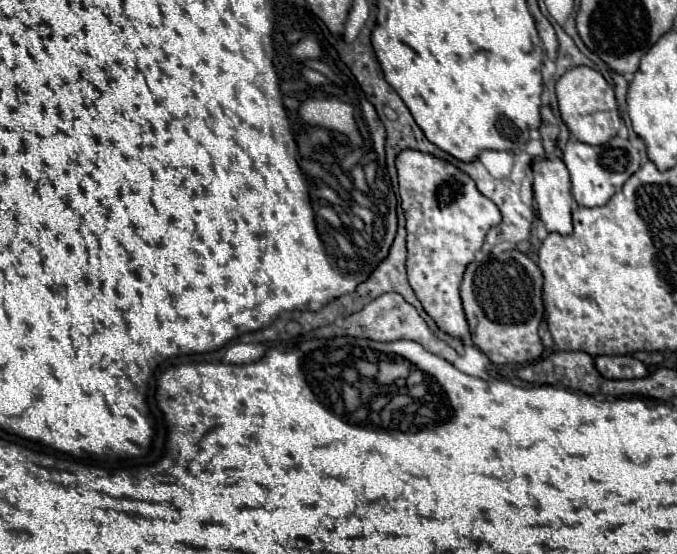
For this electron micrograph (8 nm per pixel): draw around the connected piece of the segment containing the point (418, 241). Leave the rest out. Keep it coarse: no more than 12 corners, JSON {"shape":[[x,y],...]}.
{"shape":[[446,160],[396,168],[408,282],[442,332],[472,344],[466,266],[500,210]]}

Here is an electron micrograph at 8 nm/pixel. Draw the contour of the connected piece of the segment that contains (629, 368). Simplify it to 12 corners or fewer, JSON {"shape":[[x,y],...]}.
{"shape":[[596,356],[596,370],[610,380],[644,378],[632,356]]}

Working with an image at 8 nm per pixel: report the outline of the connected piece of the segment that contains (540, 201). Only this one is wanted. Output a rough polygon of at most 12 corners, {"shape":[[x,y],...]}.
{"shape":[[564,162],[532,166],[538,218],[572,234],[570,174]]}

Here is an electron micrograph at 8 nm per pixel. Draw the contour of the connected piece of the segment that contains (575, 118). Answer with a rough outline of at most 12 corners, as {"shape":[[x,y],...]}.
{"shape":[[574,66],[556,82],[562,122],[578,142],[618,134],[614,88]]}

